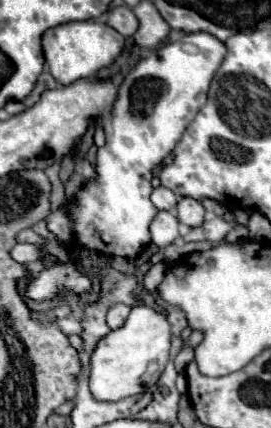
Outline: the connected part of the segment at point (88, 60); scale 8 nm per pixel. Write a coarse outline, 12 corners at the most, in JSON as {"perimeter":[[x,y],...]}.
{"perimeter":[[101,21],[47,29],[53,79],[71,85],[121,55],[125,37]]}

